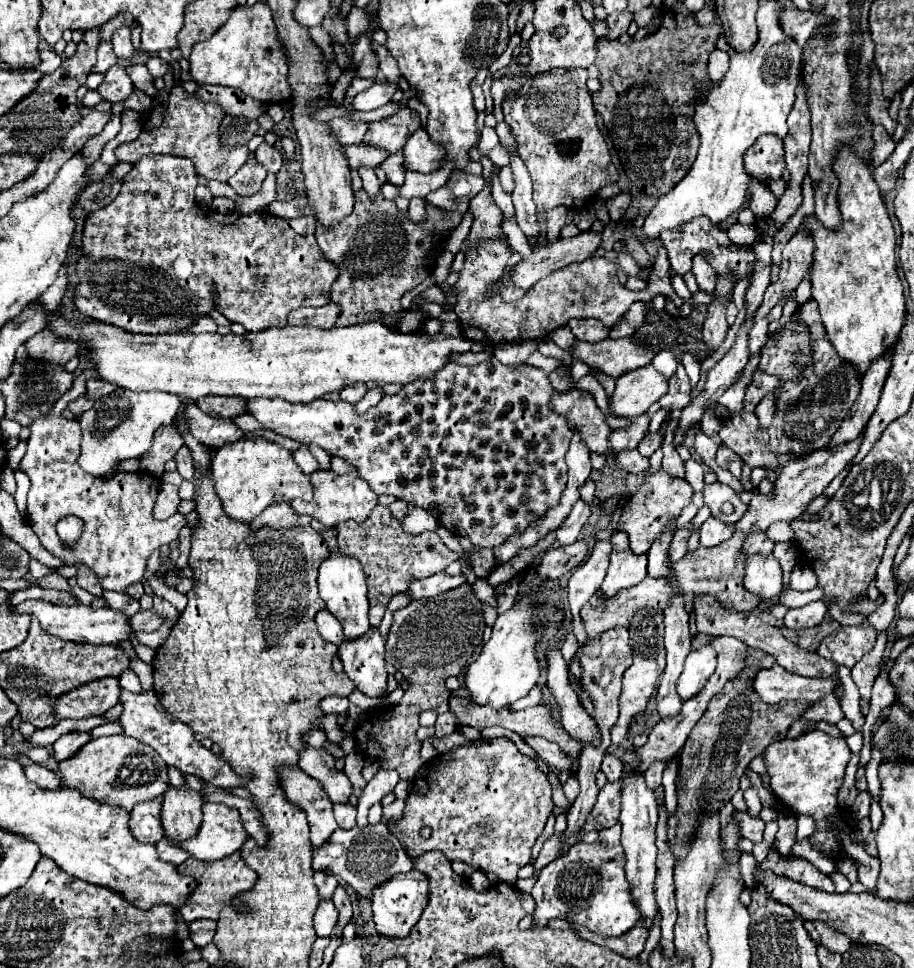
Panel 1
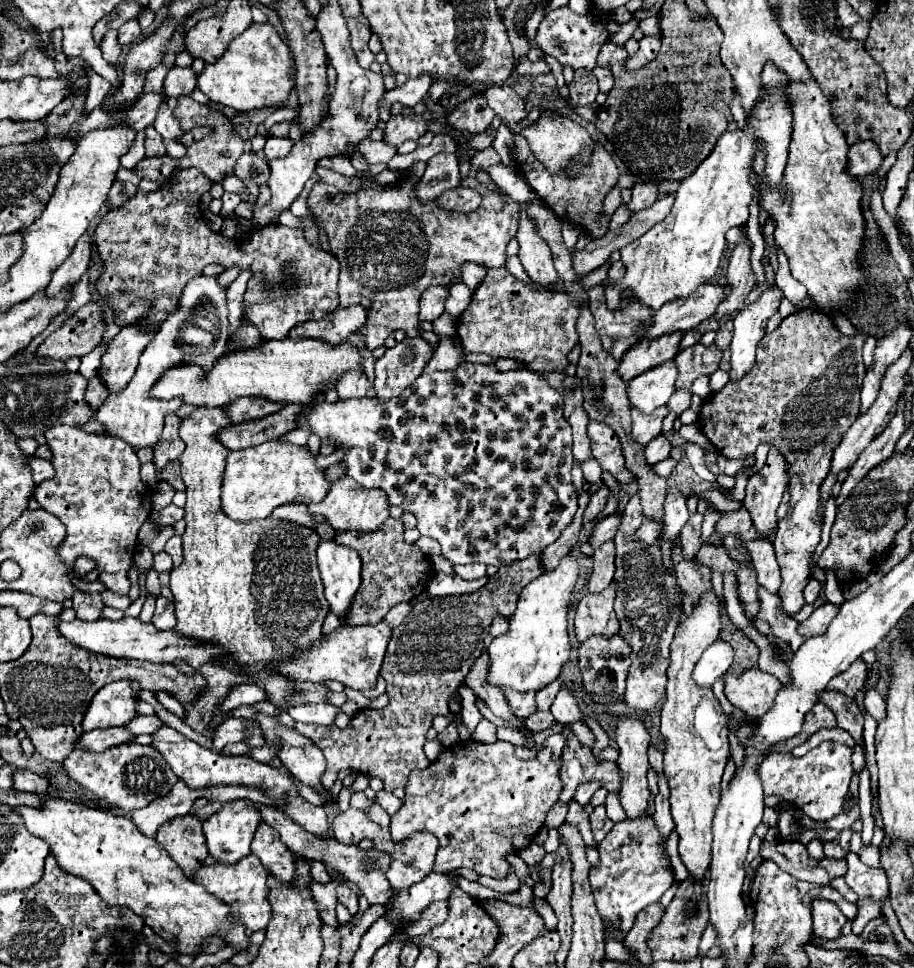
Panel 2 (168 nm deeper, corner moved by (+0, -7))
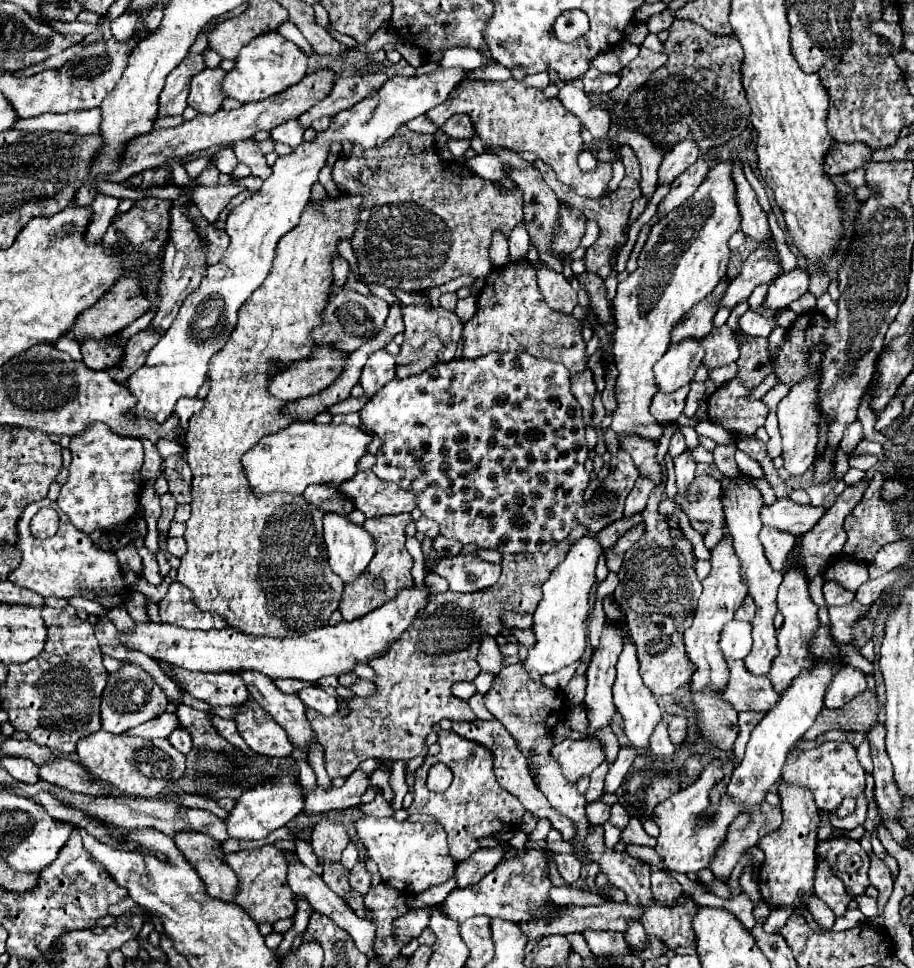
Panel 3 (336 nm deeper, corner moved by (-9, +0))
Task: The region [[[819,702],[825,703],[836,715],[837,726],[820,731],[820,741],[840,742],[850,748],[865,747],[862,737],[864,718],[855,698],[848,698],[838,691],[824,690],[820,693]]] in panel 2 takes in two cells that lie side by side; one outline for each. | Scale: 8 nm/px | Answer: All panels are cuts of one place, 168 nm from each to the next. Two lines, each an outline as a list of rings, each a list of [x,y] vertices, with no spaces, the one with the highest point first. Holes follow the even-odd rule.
[[[824,690],[820,693],[819,702],[825,703],[836,715],[837,726],[851,735],[856,746],[865,747],[862,737],[864,718],[855,698],[848,698],[838,691]]]
[[[836,726],[832,729],[826,729],[826,731],[820,731],[820,741],[824,742],[840,742],[850,748],[854,748],[856,743],[852,740],[851,735]]]

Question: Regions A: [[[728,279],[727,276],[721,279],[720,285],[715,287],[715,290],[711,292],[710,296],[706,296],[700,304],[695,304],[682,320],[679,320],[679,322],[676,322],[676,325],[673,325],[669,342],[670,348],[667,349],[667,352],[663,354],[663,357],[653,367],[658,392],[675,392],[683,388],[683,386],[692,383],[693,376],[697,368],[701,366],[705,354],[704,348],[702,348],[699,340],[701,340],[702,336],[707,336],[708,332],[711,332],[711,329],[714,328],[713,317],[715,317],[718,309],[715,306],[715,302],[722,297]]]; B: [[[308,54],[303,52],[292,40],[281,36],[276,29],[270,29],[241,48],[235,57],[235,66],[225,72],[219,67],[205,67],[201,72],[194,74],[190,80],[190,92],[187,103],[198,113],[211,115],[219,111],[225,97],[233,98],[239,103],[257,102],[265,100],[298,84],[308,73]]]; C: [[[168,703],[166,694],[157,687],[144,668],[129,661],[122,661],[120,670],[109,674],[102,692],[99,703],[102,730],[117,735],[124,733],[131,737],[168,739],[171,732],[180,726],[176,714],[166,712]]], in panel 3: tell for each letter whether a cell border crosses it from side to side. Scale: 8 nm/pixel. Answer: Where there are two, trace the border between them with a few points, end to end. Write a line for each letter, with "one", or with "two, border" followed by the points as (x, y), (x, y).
A: two, border (698, 341), (685, 338), (670, 346)
B: two, border (226, 72), (220, 80), (221, 90), (226, 96)
C: two, border (165, 712), (130, 727), (124, 733)

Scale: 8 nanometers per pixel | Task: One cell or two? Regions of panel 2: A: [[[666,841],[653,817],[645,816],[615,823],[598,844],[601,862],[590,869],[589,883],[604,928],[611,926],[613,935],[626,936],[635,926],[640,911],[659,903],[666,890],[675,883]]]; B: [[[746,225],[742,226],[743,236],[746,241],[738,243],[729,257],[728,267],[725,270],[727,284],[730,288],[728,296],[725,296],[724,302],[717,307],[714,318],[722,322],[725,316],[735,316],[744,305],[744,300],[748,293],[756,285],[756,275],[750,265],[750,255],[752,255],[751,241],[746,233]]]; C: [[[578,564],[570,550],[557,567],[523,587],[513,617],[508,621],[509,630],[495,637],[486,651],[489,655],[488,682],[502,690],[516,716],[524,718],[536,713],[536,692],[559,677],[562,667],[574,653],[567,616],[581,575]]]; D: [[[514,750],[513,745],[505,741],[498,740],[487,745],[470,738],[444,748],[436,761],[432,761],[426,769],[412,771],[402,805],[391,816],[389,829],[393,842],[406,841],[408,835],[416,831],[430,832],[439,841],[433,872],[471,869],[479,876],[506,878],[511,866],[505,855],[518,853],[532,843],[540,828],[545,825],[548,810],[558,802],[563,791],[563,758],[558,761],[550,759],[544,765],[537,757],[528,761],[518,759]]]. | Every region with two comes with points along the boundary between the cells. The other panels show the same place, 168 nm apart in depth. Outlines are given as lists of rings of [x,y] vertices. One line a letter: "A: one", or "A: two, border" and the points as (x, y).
A: one
B: one
C: two, border (502, 690), (509, 687), (515, 690), (533, 690), (535, 692)
D: one

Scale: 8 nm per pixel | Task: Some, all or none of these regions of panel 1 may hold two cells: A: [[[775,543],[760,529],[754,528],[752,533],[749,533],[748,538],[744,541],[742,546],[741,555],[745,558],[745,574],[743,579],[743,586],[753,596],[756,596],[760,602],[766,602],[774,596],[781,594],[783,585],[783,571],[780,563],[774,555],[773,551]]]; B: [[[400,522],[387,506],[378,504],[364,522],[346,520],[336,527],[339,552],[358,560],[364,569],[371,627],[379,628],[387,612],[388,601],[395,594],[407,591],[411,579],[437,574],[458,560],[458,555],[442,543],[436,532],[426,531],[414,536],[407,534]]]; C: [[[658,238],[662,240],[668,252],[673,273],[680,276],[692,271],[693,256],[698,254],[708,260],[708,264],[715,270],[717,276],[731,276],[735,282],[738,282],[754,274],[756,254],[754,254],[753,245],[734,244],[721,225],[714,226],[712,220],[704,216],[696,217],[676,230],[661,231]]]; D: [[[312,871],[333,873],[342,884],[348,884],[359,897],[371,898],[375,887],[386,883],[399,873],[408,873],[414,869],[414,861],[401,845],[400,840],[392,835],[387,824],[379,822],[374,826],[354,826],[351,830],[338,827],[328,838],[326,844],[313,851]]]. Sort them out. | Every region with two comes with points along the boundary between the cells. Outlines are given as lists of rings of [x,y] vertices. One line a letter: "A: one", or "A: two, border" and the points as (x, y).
A: two, border (770, 554), (764, 556), (754, 554), (747, 561)
B: one
C: one
D: one

